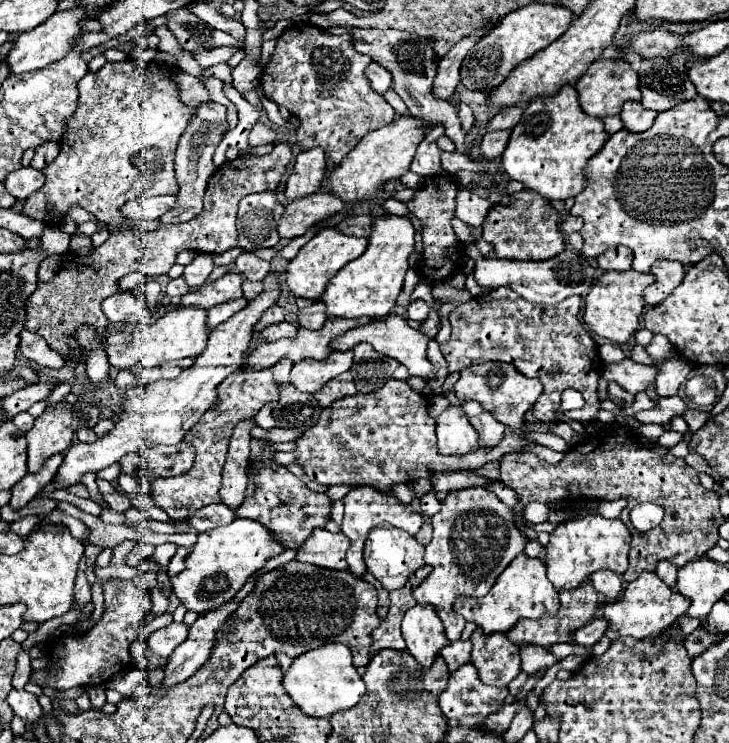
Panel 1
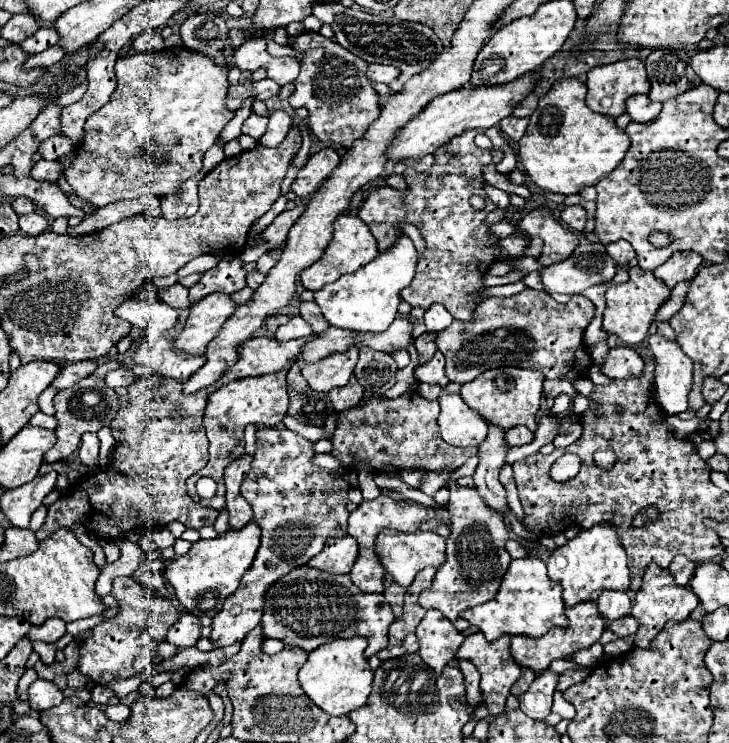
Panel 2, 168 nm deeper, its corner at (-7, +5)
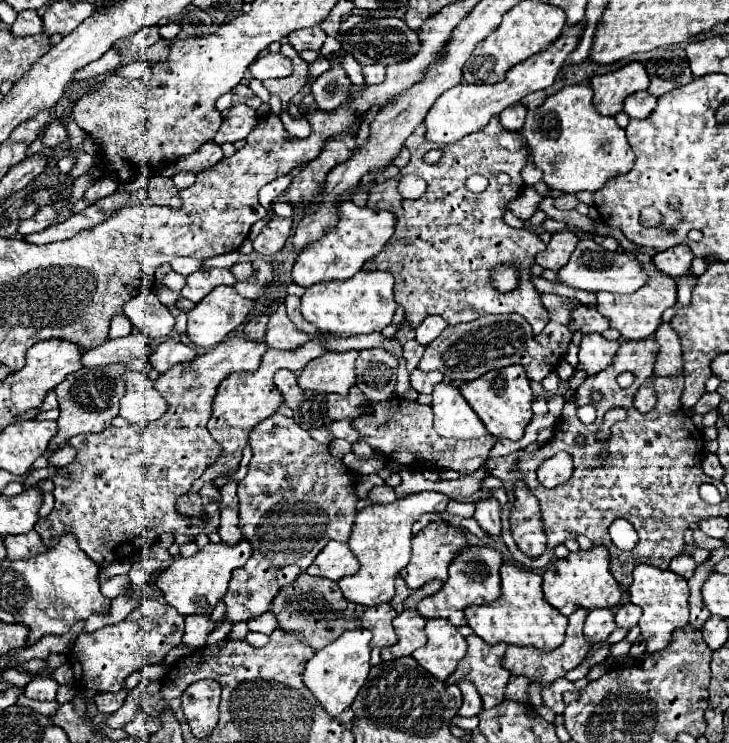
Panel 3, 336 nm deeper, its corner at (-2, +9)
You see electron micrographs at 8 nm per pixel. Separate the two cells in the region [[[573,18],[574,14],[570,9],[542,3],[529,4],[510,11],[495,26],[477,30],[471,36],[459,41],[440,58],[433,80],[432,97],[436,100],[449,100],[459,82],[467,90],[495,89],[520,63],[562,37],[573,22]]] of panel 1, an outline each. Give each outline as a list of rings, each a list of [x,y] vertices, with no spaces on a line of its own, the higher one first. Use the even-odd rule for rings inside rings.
[[[535,3],[510,11],[484,37],[479,38],[475,46],[467,53],[460,68],[460,83],[467,90],[490,91],[501,85],[507,76],[520,63],[533,57],[537,51],[549,47],[564,35],[573,22],[574,14],[570,9]]]
[[[488,28],[477,30],[471,36],[459,41],[445,56],[440,58],[437,64],[436,75],[433,80],[432,97],[436,100],[449,100],[455,93],[457,84],[460,82],[460,68],[467,53],[475,46],[476,41],[484,37]]]

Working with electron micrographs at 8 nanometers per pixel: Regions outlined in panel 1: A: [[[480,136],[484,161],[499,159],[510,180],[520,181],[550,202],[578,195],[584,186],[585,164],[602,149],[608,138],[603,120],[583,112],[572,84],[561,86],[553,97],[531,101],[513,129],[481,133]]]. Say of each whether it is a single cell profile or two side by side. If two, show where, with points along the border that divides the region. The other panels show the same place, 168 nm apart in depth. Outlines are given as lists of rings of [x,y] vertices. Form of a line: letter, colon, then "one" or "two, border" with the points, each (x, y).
A: two, border (510, 130), (508, 141), (499, 158)

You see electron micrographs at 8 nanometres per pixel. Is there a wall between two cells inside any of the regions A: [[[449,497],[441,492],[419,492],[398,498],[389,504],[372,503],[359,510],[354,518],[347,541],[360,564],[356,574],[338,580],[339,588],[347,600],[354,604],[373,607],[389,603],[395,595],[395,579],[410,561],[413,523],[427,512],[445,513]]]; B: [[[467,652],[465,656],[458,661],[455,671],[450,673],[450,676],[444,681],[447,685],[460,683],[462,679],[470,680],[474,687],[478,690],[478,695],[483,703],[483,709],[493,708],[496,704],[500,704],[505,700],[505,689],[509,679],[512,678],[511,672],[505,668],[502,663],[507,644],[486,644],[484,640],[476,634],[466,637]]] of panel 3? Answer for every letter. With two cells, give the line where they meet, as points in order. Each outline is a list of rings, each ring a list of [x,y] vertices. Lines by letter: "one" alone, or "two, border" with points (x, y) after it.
A: one
B: one

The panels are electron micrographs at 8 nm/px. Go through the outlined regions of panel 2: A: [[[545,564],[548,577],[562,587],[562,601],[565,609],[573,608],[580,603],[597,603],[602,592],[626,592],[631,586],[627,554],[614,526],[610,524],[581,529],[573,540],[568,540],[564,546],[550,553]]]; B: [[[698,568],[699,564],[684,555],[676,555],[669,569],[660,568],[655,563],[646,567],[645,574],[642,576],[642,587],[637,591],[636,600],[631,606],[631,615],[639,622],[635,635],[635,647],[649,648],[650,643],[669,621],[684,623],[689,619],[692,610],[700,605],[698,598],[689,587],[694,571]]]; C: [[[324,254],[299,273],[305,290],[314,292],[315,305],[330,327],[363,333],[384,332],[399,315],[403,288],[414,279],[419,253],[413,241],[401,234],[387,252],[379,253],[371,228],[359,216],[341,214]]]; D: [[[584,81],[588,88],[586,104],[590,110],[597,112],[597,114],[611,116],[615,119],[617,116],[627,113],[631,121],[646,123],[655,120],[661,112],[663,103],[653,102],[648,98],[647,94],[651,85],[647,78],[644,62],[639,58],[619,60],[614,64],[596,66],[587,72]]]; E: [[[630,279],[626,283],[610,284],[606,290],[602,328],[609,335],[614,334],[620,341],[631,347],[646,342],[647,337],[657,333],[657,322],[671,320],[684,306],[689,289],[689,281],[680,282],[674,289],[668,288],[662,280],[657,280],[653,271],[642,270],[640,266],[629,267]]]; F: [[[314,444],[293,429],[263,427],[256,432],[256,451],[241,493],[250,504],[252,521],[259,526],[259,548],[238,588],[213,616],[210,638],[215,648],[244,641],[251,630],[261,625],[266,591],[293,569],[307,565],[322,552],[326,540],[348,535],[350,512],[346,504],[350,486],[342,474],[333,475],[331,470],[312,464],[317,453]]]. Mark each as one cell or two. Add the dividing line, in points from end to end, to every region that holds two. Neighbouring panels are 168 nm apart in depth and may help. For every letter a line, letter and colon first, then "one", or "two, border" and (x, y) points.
A: one
B: two, border (669, 569), (668, 571), (676, 582), (688, 587)
C: two, border (379, 255), (355, 271), (340, 275), (314, 292)
D: two, border (646, 95), (637, 94), (631, 96), (625, 102), (626, 112)
E: two, border (671, 289), (667, 298), (657, 309), (654, 321), (649, 327), (649, 334)
F: one

